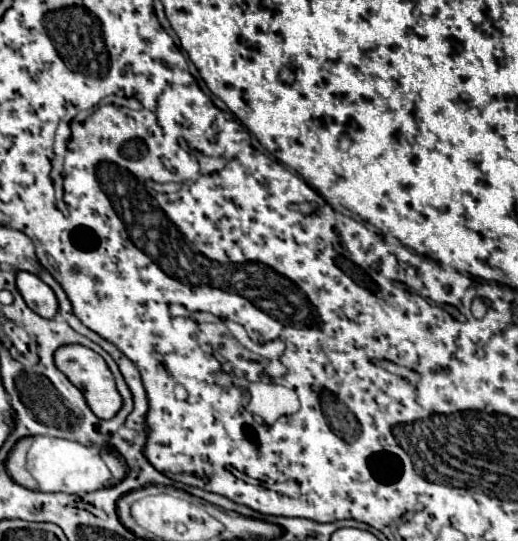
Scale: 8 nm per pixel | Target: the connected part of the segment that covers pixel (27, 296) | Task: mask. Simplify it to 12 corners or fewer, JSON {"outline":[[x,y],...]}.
{"outline":[[20,271],[16,287],[40,317],[58,313],[54,291],[36,275]]}

